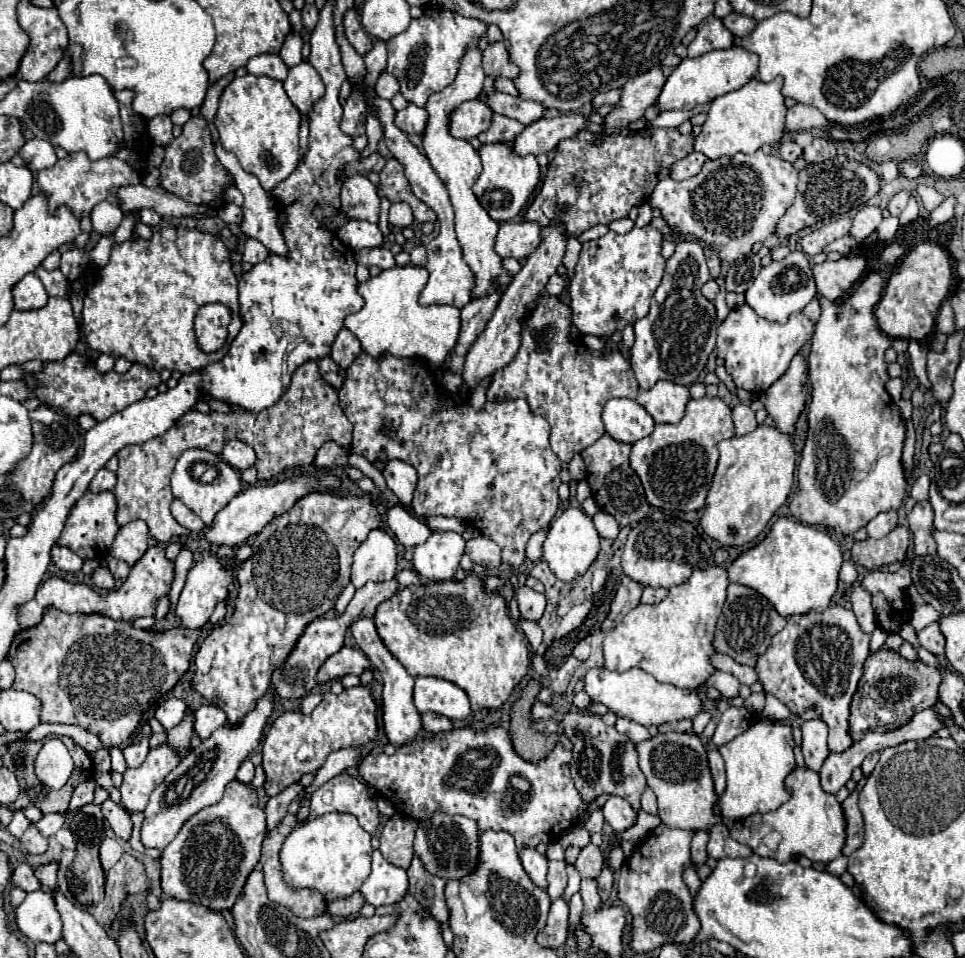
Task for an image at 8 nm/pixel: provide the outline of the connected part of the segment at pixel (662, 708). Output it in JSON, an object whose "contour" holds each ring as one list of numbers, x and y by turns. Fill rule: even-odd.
{"contour":[[591,668,581,678,581,682,583,682,583,690,589,694,593,702,605,704,619,718,629,718,643,726,651,726,651,724,659,726,673,720,695,718,703,710,703,702,699,700,695,690,681,690,671,684,661,684,651,674,639,668,631,668,623,674,609,672,607,668]]}

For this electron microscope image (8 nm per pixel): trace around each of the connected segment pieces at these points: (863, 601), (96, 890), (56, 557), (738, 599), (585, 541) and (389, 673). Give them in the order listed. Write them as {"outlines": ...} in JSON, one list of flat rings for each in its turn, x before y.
{"outlines":[[[857,586,851,592,851,602,853,602,853,612,857,616,857,622,859,622,861,630,871,634,877,628,877,622,875,622,875,616,873,616,873,606,871,606,869,592,865,592,861,586]],[[87,804,73,814,69,820,69,828,77,842,77,856,71,864,71,870,85,884,85,902,83,904,99,904,103,900,103,882,105,872,99,862,99,846,105,838,105,826,101,808,95,804]],[[53,546,51,560,55,566,67,570,67,572,79,572,83,566,83,558,79,558,75,552,71,552,65,546]],[[729,584,727,588,727,600,723,606,723,614,717,620,715,630,715,648,721,654,731,656,735,662,745,666,755,666,757,658,769,648,771,638,785,626,785,618,777,614,777,610,771,606,767,598,763,598,759,592,747,586]],[[567,508,549,526,547,538,543,542,543,560,549,564,551,572,559,580,571,582,573,578,585,574,591,562,597,558,597,544,599,544,599,534,593,526,593,520,585,516,581,508]],[[367,616,357,618,351,624,351,632,353,632,357,646,367,654,371,666,375,666,383,676,383,724,385,724,385,734,387,734,391,744,403,746,403,744,411,742,417,736,417,732,421,730,421,714,413,704,413,678,407,674,407,670,401,666,401,662,397,658,393,658,393,654,385,648,385,644,381,644,381,638,377,636,377,630,375,630,375,624,373,624,371,618,367,618]]]}

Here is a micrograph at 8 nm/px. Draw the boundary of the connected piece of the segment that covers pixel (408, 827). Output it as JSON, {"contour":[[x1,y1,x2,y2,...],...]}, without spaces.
{"contour":[[395,812,381,832,381,854,387,862,409,868,413,860,413,832,417,828,417,820]]}

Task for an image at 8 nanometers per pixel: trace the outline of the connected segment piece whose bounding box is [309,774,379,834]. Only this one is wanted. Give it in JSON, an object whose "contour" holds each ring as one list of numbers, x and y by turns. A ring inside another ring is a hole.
{"contour":[[339,774,329,782,325,782,317,792,313,792,309,818,321,816,325,812,355,814,359,824,369,834,375,834,379,828,379,810,375,792,351,774]]}

